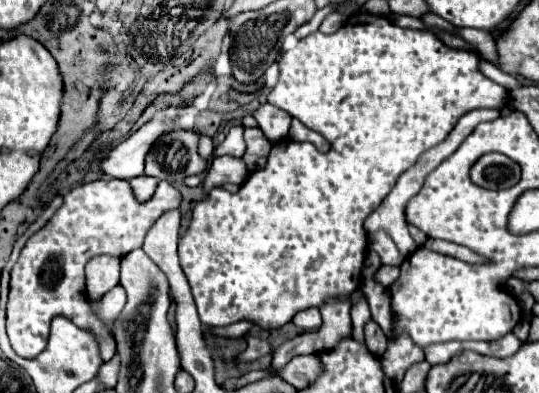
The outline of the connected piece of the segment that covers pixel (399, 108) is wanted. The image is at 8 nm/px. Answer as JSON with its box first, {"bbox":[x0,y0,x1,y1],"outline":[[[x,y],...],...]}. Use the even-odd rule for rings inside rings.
{"bbox":[179,16,509,330],"outline":[[[371,16],[369,22],[345,24],[335,34],[323,34],[323,32],[309,34],[293,50],[281,56],[279,72],[281,72],[281,78],[275,84],[275,88],[269,92],[267,102],[289,112],[293,118],[297,118],[307,128],[319,132],[331,144],[331,150],[323,154],[313,144],[281,140],[279,144],[273,144],[269,158],[267,158],[267,166],[263,166],[261,170],[253,170],[249,178],[245,180],[245,184],[235,194],[223,188],[213,188],[201,202],[195,204],[191,224],[187,232],[179,238],[179,260],[191,284],[191,292],[193,292],[193,298],[199,310],[199,318],[205,326],[229,326],[233,322],[249,320],[263,330],[277,330],[289,324],[297,312],[307,310],[311,306],[321,306],[331,296],[343,296],[343,294],[351,294],[351,290],[357,290],[361,284],[361,268],[363,268],[365,250],[367,250],[367,234],[363,230],[363,220],[391,192],[397,178],[409,166],[413,166],[413,162],[417,162],[419,154],[423,154],[427,148],[437,146],[439,142],[443,142],[445,136],[449,136],[449,132],[453,130],[453,126],[463,114],[467,114],[473,108],[503,108],[507,106],[507,98],[509,98],[503,86],[495,84],[493,80],[481,74],[477,54],[471,54],[465,50],[451,50],[443,46],[443,42],[431,32],[399,28],[391,24],[387,18],[375,18],[375,16]]]}

